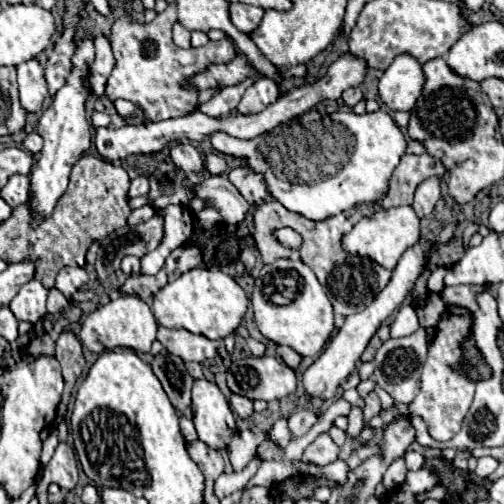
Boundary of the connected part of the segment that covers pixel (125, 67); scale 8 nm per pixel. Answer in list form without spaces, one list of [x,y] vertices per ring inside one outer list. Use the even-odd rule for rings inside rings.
[[[170,3],[164,13],[156,15],[156,19],[148,23],[136,23],[128,15],[120,17],[112,25],[112,51],[116,57],[116,67],[106,83],[106,97],[126,99],[138,105],[146,117],[146,121],[162,121],[170,117],[182,117],[196,109],[198,91],[184,87],[184,79],[208,67],[208,63],[226,63],[236,55],[236,47],[228,39],[208,41],[204,47],[182,49],[172,41],[172,25],[178,21],[176,3]]]

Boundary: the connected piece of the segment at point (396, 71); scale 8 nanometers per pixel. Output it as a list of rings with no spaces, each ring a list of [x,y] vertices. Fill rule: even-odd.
[[[398,55],[378,81],[380,101],[392,111],[412,111],[422,93],[424,71],[410,55]]]

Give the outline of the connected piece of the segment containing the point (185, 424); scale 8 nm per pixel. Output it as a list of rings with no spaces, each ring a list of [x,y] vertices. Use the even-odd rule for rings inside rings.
[[[180,417],[180,429],[182,429],[182,435],[184,435],[186,443],[190,443],[192,439],[198,437],[198,435],[196,435],[196,429],[194,429],[194,423],[192,423],[192,419],[188,419],[188,417]]]

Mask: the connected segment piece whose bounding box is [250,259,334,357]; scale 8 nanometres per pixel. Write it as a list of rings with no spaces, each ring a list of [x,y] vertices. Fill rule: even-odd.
[[[276,259],[272,265],[264,265],[260,271],[260,277],[256,279],[256,287],[250,297],[251,305],[254,307],[254,315],[256,315],[256,325],[260,329],[260,333],[274,341],[276,345],[288,345],[292,347],[296,353],[300,353],[302,357],[312,357],[318,355],[324,349],[324,343],[328,341],[330,333],[334,331],[334,315],[332,315],[332,303],[328,301],[322,285],[318,283],[316,275],[312,273],[310,267],[306,267],[302,261],[292,261],[292,259]],[[282,265],[282,267],[292,267],[294,271],[298,271],[298,275],[304,279],[304,287],[300,291],[300,295],[288,303],[288,305],[274,305],[268,300],[262,291],[262,277],[272,273],[272,267]]]

